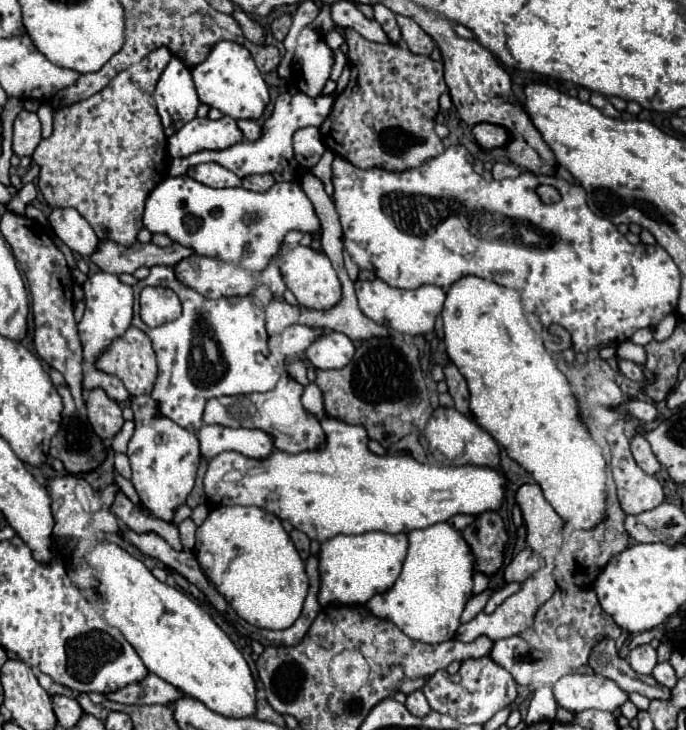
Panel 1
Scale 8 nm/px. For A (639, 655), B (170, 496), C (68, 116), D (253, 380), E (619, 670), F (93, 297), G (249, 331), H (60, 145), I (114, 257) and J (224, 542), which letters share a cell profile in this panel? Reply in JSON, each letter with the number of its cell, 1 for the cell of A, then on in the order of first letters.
{"A":1,"B":2,"C":3,"D":4,"E":5,"F":6,"G":4,"H":3,"I":7,"J":8}

